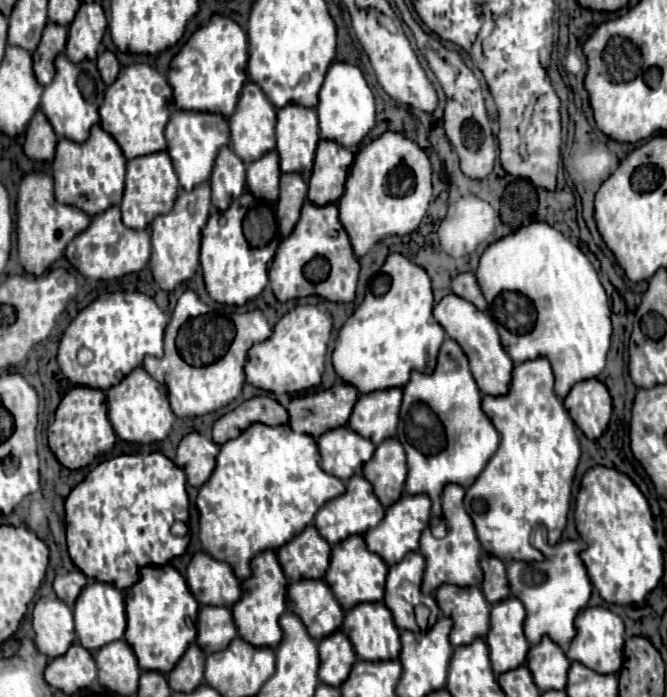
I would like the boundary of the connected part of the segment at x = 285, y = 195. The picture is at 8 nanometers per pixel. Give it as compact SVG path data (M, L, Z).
M282 173L280 175L280 197L278 197L278 229L286 237L298 221L302 203L306 201L306 181L300 173Z

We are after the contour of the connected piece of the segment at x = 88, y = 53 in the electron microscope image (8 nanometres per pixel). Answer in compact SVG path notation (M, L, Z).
M82 3L74 21L68 27L66 55L70 61L96 59L102 35L106 31L106 17L98 3Z

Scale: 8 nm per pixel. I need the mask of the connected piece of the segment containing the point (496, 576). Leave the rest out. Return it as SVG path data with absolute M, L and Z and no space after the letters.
M480 555L480 567L484 571L482 579L482 591L486 595L488 603L498 603L510 595L510 587L506 583L506 565L502 559L494 555Z

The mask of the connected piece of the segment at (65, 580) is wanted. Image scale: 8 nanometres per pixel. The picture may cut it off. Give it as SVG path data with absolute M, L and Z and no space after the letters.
M74 569L74 571L66 573L66 575L56 575L56 579L54 579L54 591L56 591L56 595L58 595L68 607L74 605L76 597L80 595L80 591L82 591L86 585L88 585L88 579L86 579L86 575L82 575L82 571L78 571L78 569Z

